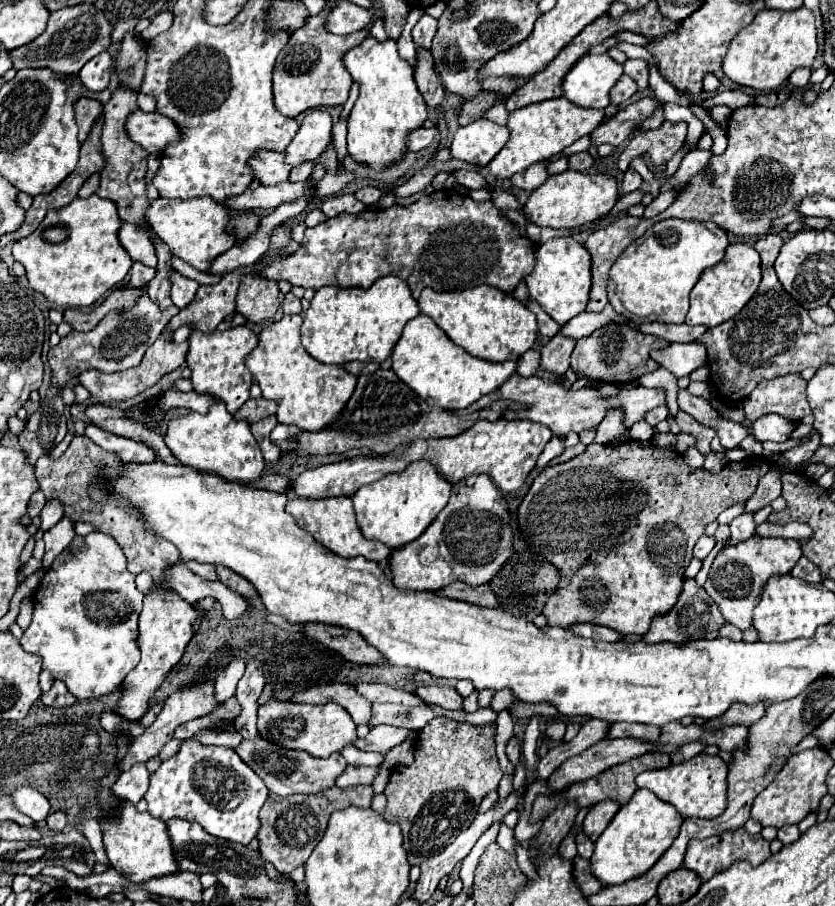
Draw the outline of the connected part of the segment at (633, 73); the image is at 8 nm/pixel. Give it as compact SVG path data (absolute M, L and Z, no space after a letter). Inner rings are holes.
M628 59L624 63L624 75L632 77L638 83L638 93L648 87L648 65L642 59Z

